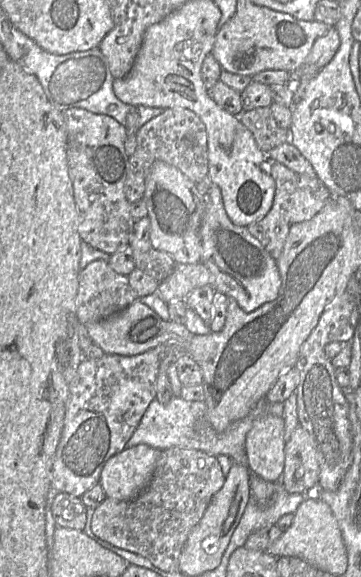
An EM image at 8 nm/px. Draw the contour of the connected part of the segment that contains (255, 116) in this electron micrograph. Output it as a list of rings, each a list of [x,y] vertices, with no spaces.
[[[270,106],[243,111],[238,118],[252,133],[256,144],[264,153],[289,141],[288,129],[279,127],[271,113]]]

